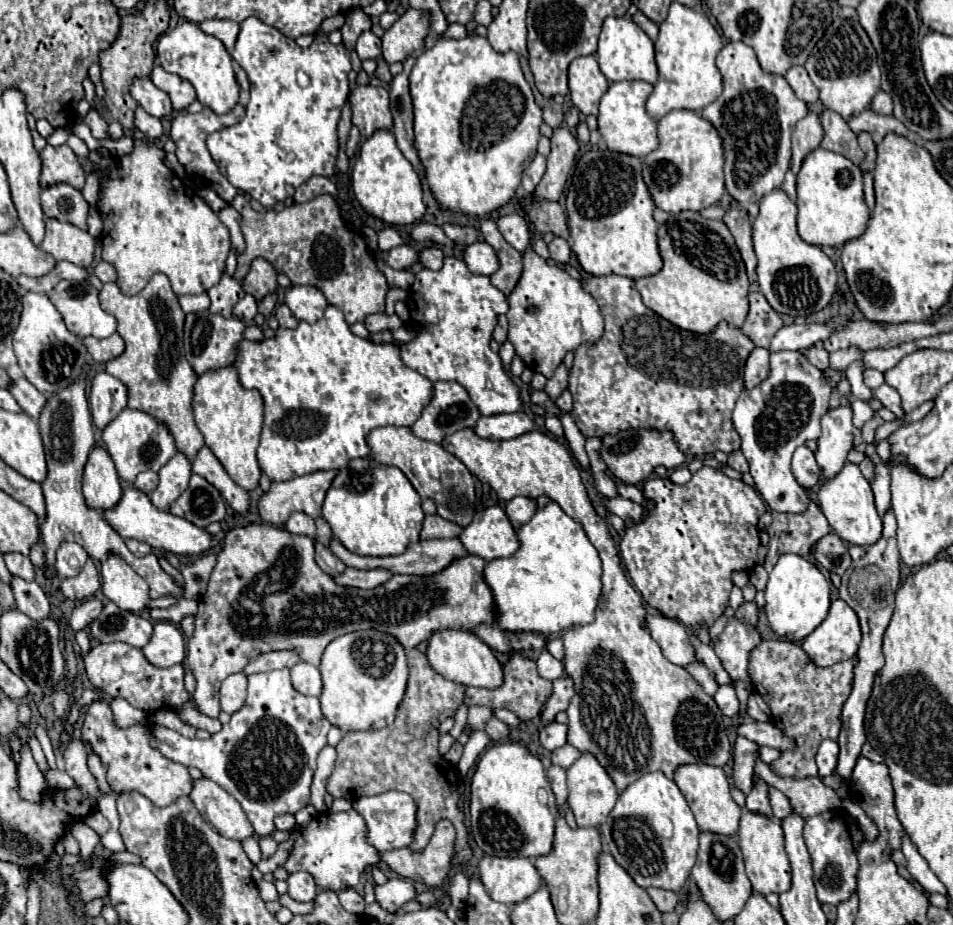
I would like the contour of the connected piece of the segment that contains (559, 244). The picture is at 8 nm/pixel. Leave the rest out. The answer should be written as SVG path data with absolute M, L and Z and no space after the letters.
M554 238L548 244L548 248L550 248L550 258L556 260L558 264L566 264L570 260L570 246L564 238Z

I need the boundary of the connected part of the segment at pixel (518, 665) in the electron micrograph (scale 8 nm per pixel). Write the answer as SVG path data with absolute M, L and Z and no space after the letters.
M510 654L510 658L502 664L504 670L504 682L502 686L490 690L490 688L466 688L464 704L466 706L488 706L488 708L508 708L520 716L522 722L532 720L540 714L544 702L548 700L548 694L552 694L552 682L544 680L536 672L536 662L526 658L524 654Z

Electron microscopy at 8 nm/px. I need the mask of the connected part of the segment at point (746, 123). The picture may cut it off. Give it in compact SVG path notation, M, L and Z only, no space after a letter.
M728 42L716 56L722 74L724 92L708 104L700 116L716 126L724 146L726 190L732 200L748 210L750 220L758 214L764 192L782 188L784 174L790 168L790 138L796 122L808 114L808 106L796 98L782 76L764 74L756 54L744 42Z

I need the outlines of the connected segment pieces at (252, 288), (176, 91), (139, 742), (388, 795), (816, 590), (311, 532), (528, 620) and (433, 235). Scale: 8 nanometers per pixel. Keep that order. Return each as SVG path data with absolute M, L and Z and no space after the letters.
M256 258L240 284L242 284L246 294L252 294L260 302L266 294L270 294L278 288L276 270L264 258Z
M156 66L150 74L150 80L154 82L156 88L164 90L170 100L172 100L172 108L174 110L184 110L188 108L194 100L196 100L196 92L194 92L194 86L186 80L182 80L180 76L176 74L168 74L162 66Z
M92 702L84 716L82 740L92 748L96 756L100 756L102 764L108 770L108 784L116 794L124 790L136 790L152 800L156 806L170 806L180 796L188 796L192 792L192 776L186 766L176 762L168 762L160 754L160 750L152 750L148 742L148 734L152 732L152 724L134 724L128 728L118 728L114 722L112 708L104 702Z
M382 792L354 800L354 810L366 820L366 838L382 854L410 844L416 828L416 804L406 792Z
M782 554L770 572L766 586L766 616L770 628L790 642L802 642L824 622L830 610L830 584L826 576L798 554Z
M294 512L284 526L292 534L304 534L304 536L312 536L312 538L316 536L314 520L308 518L308 514L304 514L304 512Z
M556 502L538 510L518 532L520 548L508 558L486 562L484 580L494 596L494 620L500 630L514 634L538 632L544 636L594 622L602 592L602 564L582 526Z
M417 223L410 237L419 242L432 241L448 247L453 247L454 245L454 242L445 235L441 228L429 223Z

